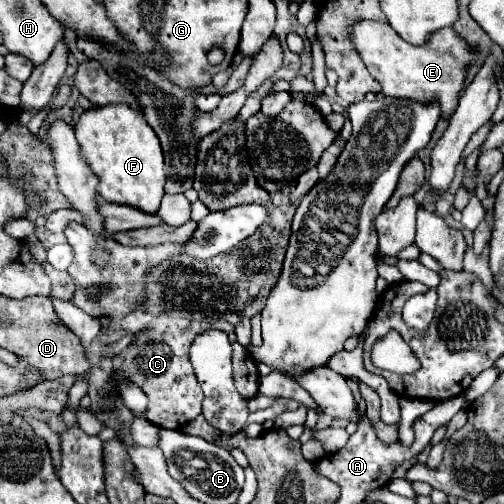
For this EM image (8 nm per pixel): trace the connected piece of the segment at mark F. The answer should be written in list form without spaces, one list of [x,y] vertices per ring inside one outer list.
[[[108,104],[86,110],[76,124],[76,140],[80,152],[98,178],[96,192],[112,204],[126,204],[146,214],[156,214],[164,196],[164,158],[160,140],[148,126],[142,114],[128,104]]]

